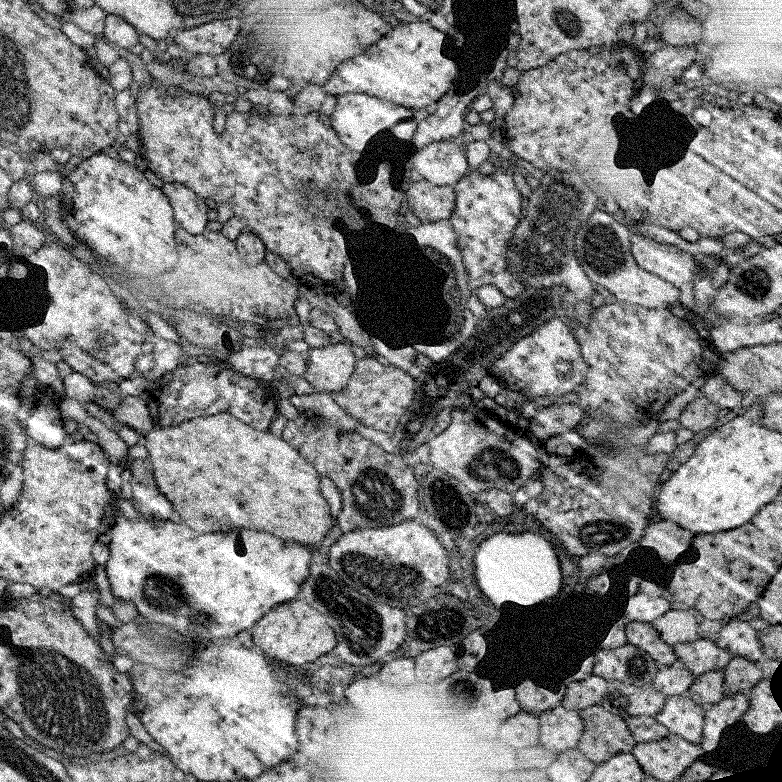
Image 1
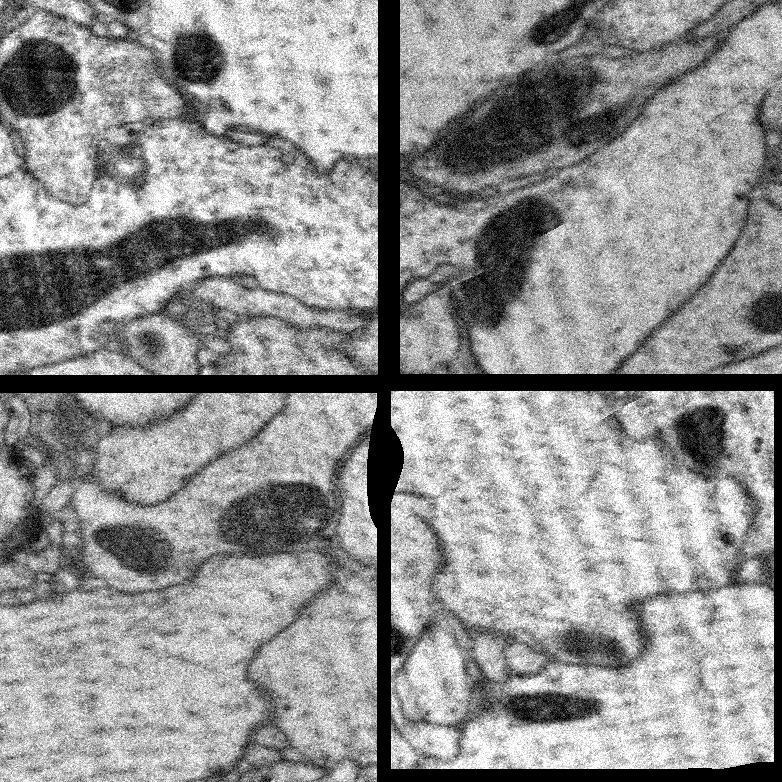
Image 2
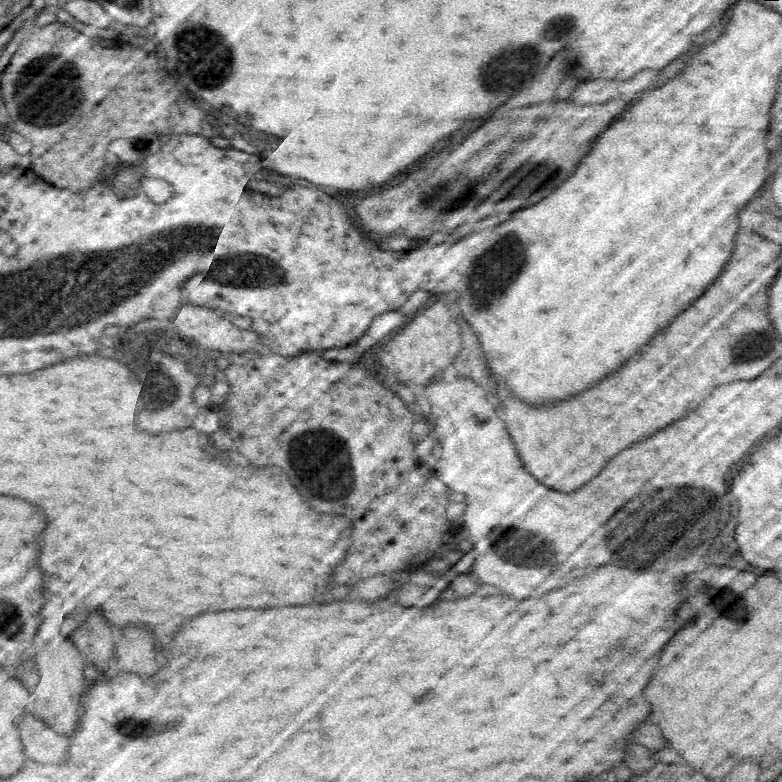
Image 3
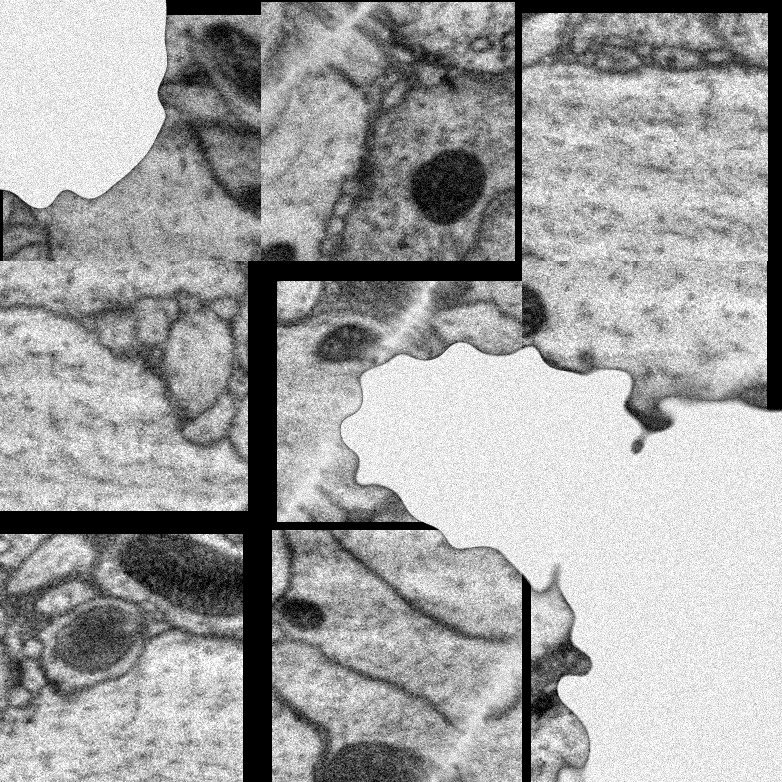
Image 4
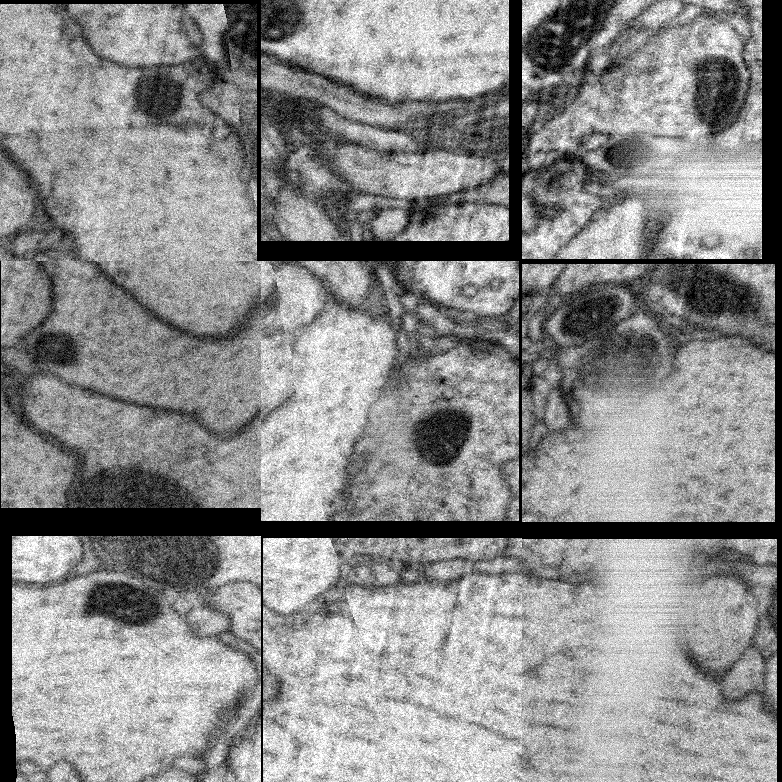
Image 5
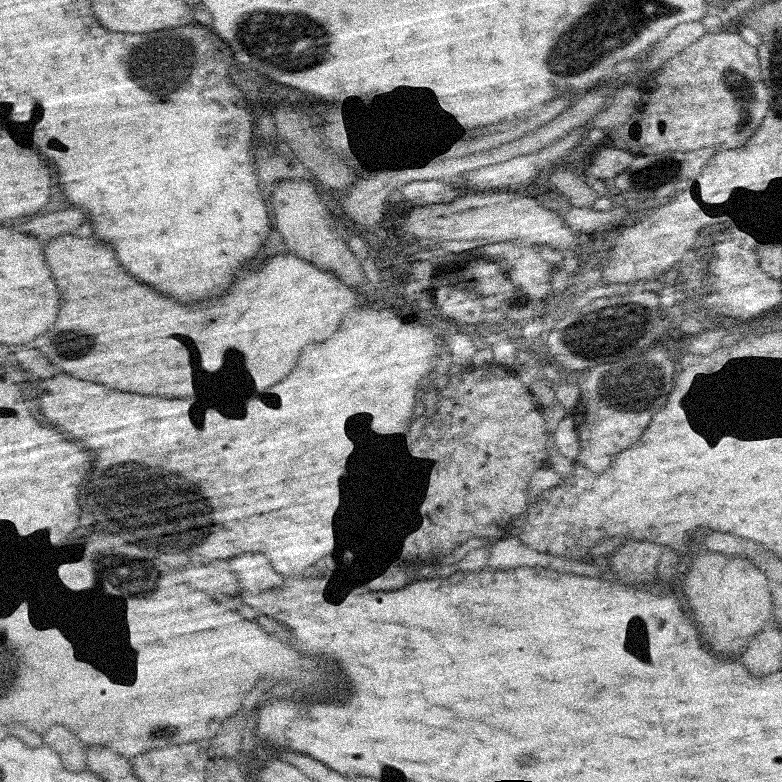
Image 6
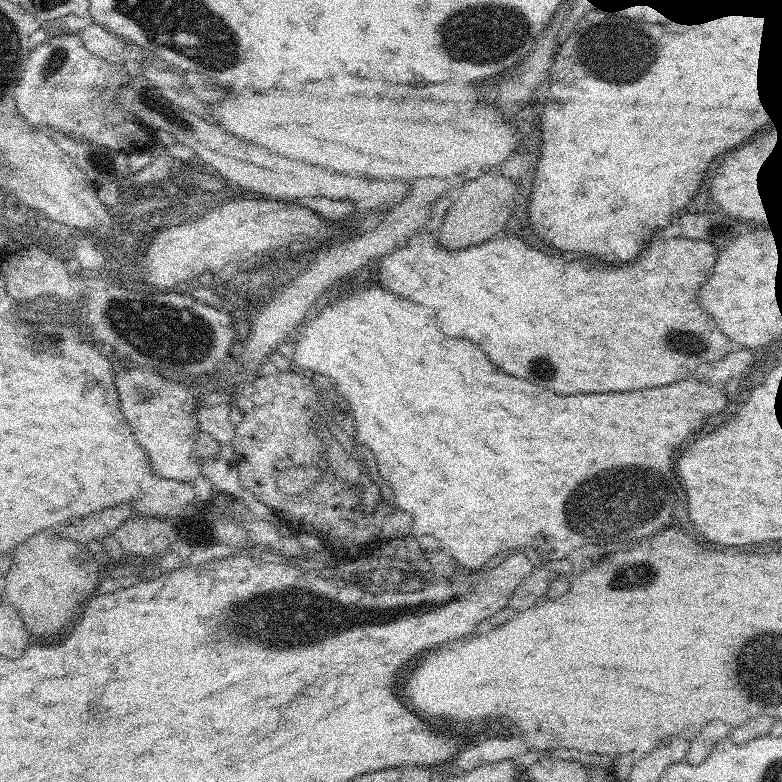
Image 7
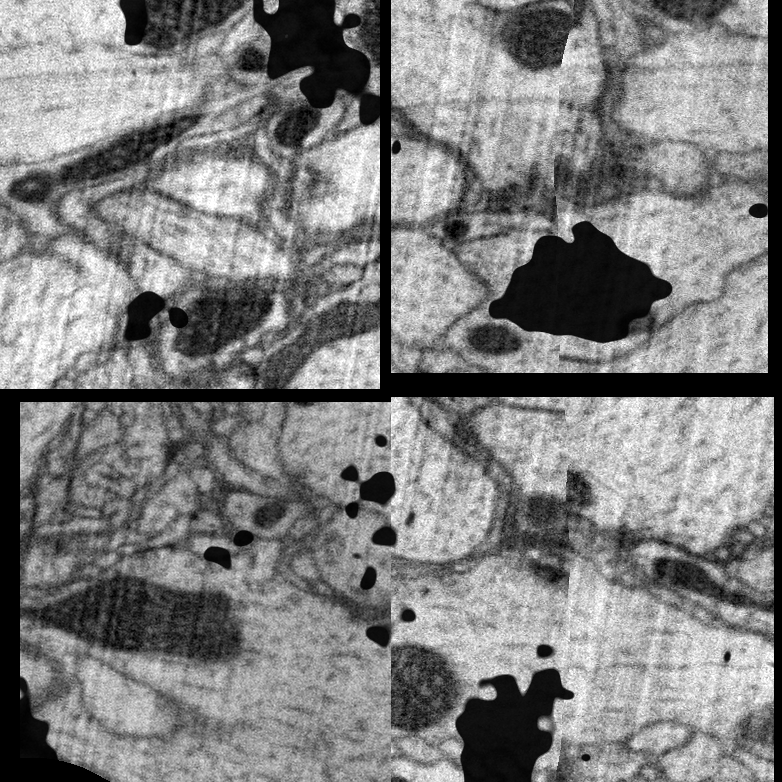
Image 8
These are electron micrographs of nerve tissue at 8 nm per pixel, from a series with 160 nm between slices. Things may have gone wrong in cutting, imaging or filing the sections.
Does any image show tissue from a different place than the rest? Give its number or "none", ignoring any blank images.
1

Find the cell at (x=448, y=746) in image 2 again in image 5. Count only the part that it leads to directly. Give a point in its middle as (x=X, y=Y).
(x=747, y=674)

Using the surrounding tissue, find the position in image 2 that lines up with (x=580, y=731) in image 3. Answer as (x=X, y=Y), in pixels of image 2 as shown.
(x=170, y=724)

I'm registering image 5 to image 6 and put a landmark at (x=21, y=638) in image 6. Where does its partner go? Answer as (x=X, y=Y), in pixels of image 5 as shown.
(x=36, y=670)

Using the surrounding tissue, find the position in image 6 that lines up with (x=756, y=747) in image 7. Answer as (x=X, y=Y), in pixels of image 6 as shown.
(x=25, y=747)

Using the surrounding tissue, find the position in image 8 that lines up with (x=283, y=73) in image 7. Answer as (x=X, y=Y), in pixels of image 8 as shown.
(x=97, y=55)

